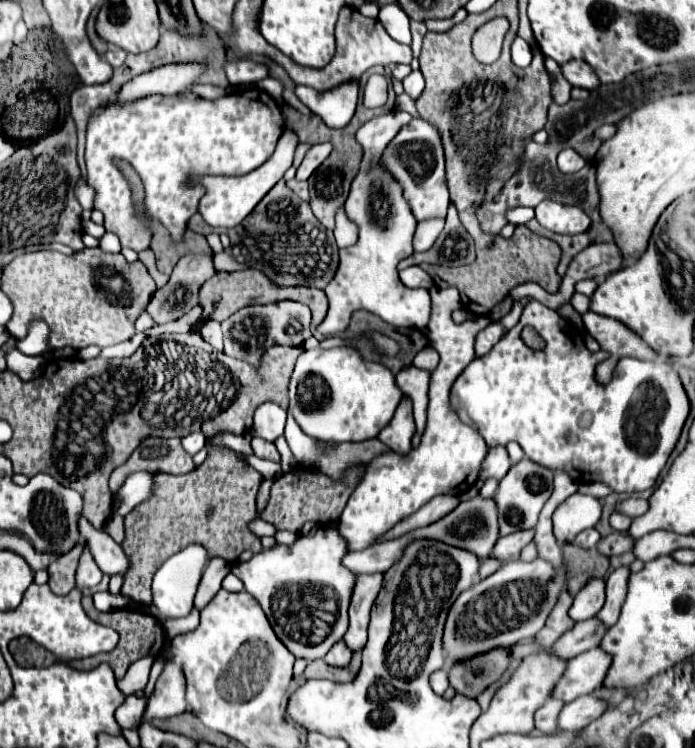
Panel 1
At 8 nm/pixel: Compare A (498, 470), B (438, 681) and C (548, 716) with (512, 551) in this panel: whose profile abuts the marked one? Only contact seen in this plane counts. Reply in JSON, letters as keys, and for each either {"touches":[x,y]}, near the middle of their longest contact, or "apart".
{"A":"apart","B":"apart","C":"apart"}

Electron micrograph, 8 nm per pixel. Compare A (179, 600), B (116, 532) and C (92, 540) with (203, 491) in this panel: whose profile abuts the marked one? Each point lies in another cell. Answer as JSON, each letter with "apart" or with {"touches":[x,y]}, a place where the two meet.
{"A":{"touches":[171,556]},"B":{"touches":[123,530]},"C":{"touches":[127,559]}}

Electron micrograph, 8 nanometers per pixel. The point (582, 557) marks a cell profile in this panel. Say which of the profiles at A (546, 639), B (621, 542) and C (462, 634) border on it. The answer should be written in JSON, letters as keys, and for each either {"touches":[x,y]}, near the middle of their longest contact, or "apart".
{"A":{"touches":[569,592]},"B":{"touches":[600,552]},"C":{"touches":[566,575]}}

